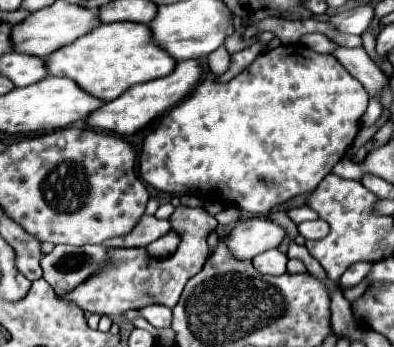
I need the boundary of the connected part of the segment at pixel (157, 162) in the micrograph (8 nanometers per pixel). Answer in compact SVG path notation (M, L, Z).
M280 45L276 49L260 53L246 71L242 71L240 75L236 75L228 83L218 85L212 81L212 75L208 75L192 91L192 95L188 99L184 99L172 111L168 111L168 115L164 115L160 119L160 125L144 139L142 153L138 157L140 177L146 183L150 183L152 187L156 187L158 191L168 191L168 193L190 193L192 191L192 195L198 195L198 197L216 197L220 191L220 199L224 197L224 203L236 205L236 207L240 207L248 213L254 213L254 215L268 213L274 205L284 203L296 195L314 191L318 187L318 183L332 171L332 167L344 157L346 149L352 145L352 141L360 129L360 117L364 115L364 111L368 107L368 99L370 97L364 91L364 87L340 65L340 61L334 55L318 55L318 53L312 53L308 49L300 49L300 47L296 51L296 45Z

